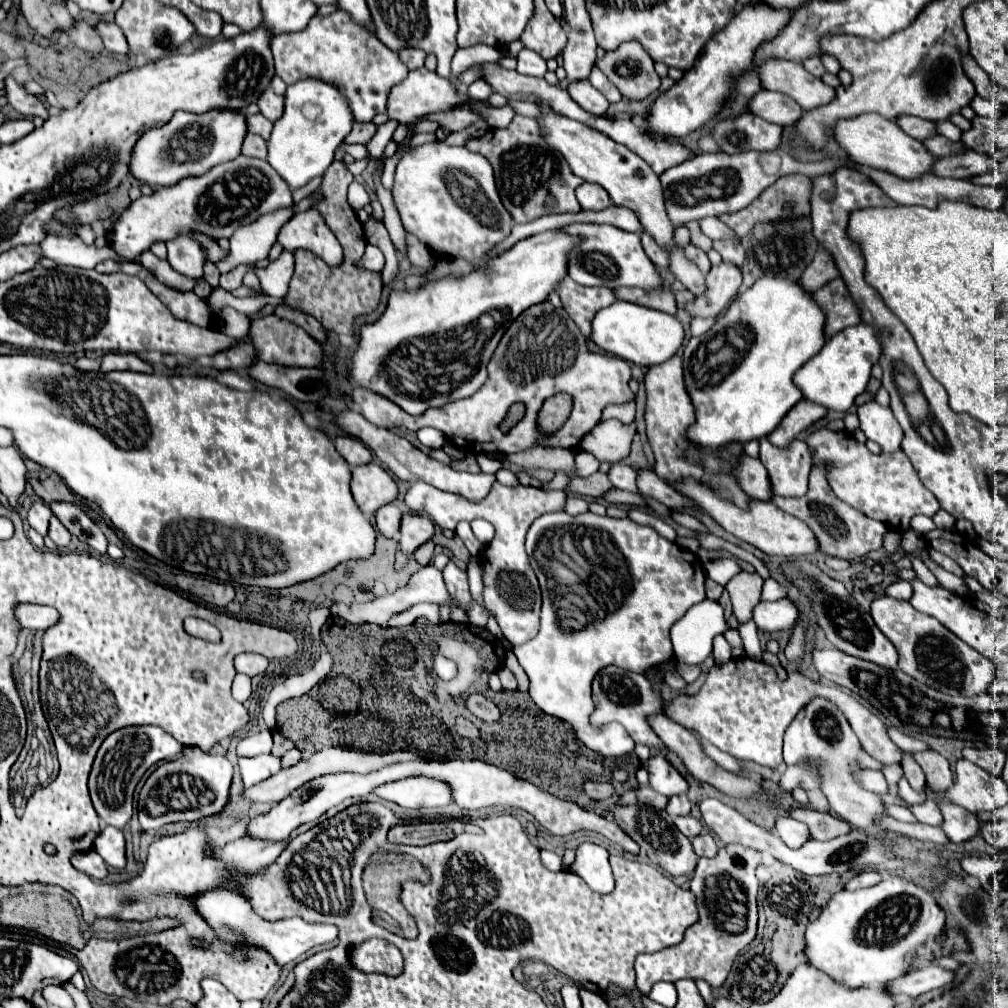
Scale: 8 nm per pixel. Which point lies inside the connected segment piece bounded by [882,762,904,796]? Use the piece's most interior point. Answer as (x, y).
(893, 772)

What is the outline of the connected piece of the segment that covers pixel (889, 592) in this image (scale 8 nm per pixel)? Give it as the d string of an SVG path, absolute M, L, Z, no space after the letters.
M894 582L886 588L886 596L896 598L896 600L910 600L912 584L910 582Z

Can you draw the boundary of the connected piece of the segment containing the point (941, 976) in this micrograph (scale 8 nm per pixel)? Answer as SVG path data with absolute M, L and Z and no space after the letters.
M928 964L920 970L914 970L910 974L904 974L896 980L886 982L886 986L888 986L888 990L892 990L892 994L906 994L906 996L916 998L924 992L938 990L938 988L952 984L954 976L956 976L954 970L946 970L938 964Z

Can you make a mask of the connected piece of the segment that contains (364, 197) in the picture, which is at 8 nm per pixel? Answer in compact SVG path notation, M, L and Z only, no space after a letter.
M352 182L350 188L348 188L348 204L350 204L354 210L360 210L360 208L364 208L364 204L368 204L368 202L370 202L370 196L368 196L368 192L364 190L364 186L358 184L358 182Z

